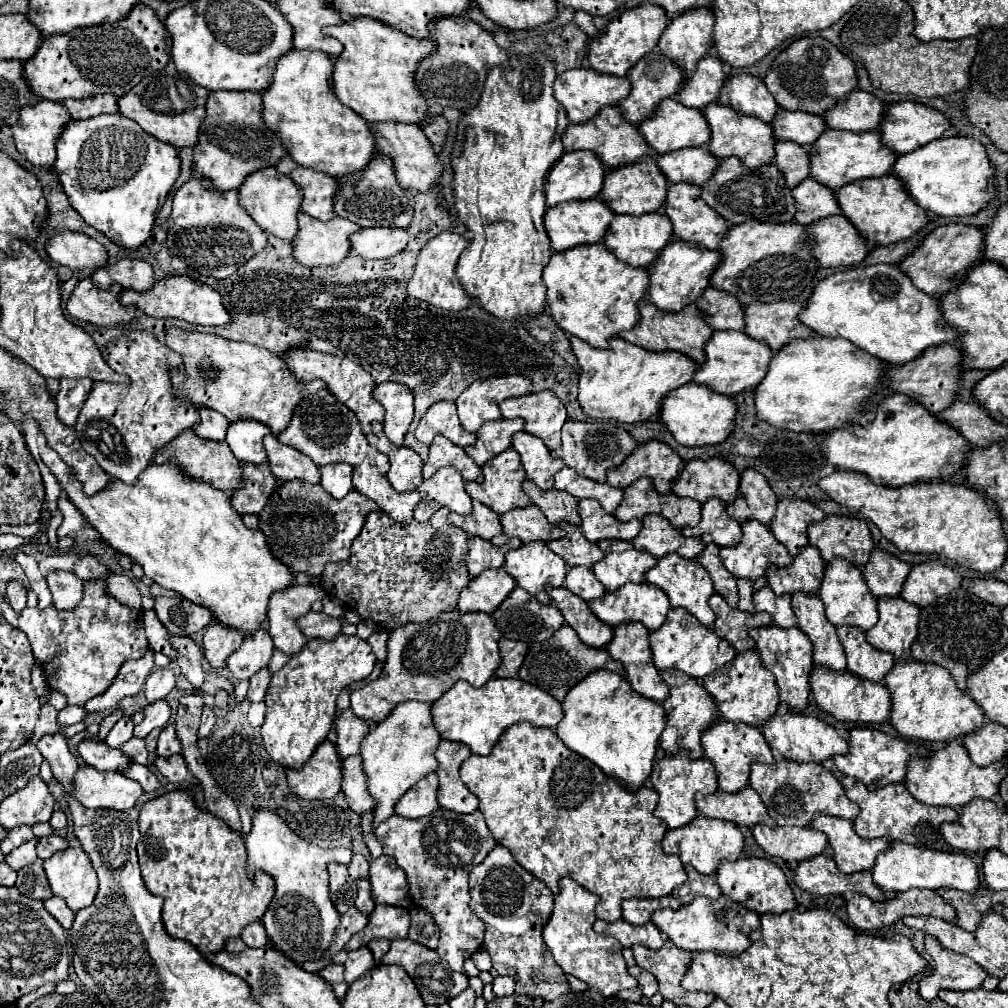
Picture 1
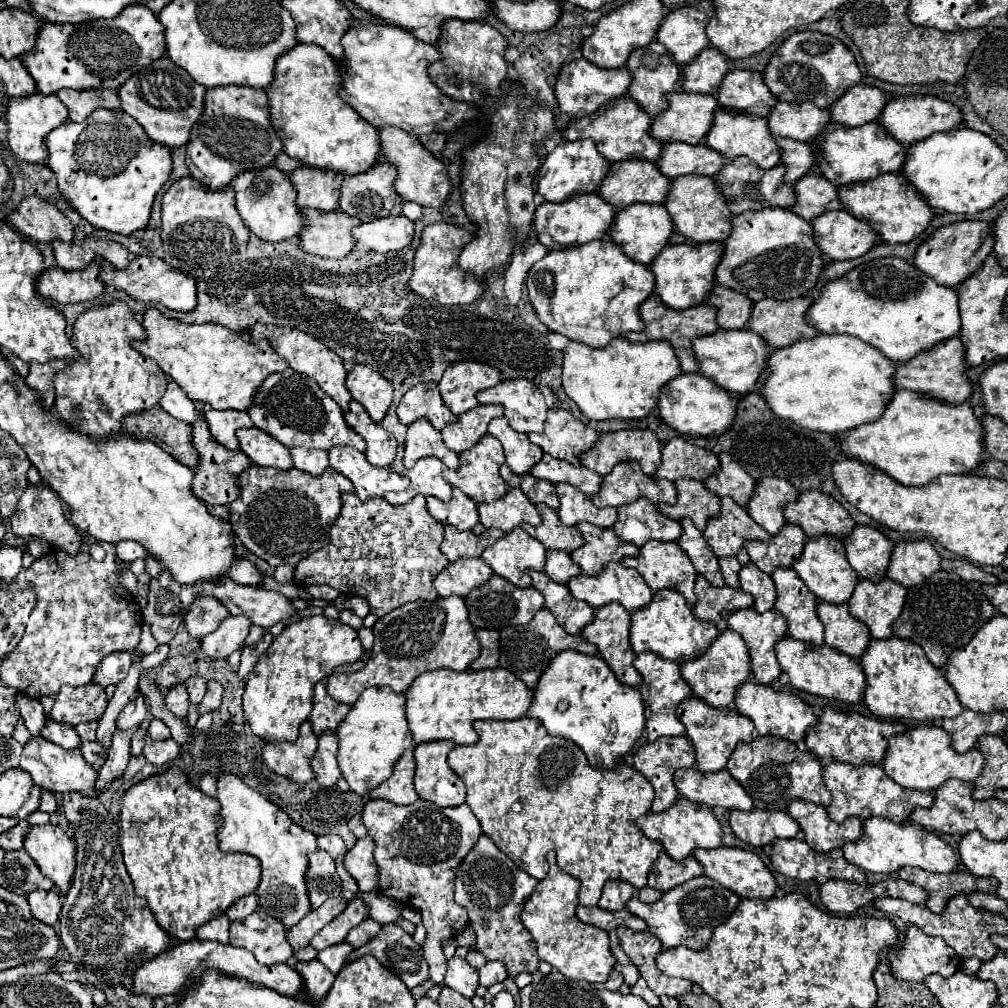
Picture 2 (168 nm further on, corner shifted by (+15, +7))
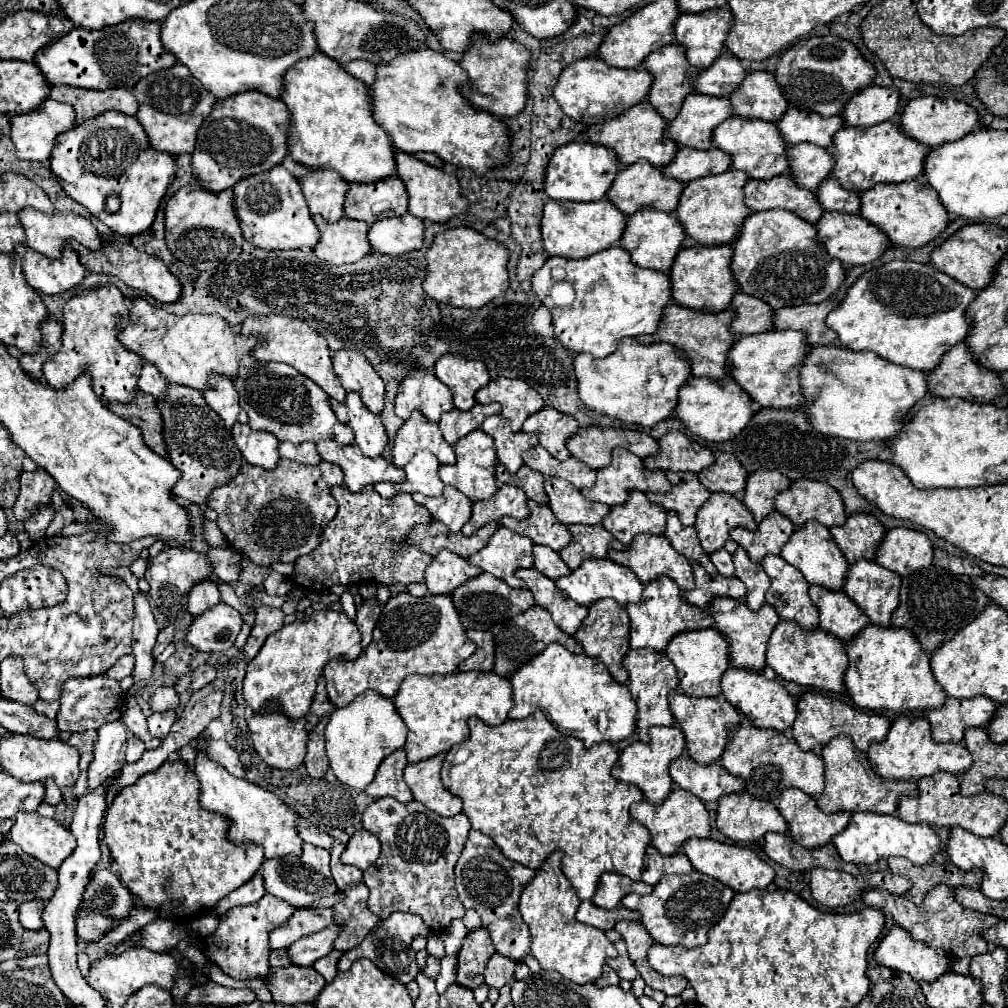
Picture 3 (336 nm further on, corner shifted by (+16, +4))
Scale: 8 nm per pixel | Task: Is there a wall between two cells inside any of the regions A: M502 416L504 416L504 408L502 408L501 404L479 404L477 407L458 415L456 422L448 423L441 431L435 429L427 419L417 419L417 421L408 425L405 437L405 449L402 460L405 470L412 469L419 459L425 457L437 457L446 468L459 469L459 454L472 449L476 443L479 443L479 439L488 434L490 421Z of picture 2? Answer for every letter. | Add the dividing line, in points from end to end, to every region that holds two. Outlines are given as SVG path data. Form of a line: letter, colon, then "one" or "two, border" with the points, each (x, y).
A: two, border (440, 431), (443, 443), (458, 454)

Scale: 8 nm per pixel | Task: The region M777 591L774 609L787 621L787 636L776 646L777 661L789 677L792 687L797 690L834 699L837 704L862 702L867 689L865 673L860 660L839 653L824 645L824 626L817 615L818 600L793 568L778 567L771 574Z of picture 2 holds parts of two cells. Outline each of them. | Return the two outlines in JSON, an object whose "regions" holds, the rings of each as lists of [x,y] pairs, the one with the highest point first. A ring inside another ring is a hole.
{"regions":[[[[778,567],[773,571],[771,577],[777,591],[774,609],[781,613],[787,621],[787,636],[812,646],[824,645],[824,626],[821,624],[816,611],[817,597],[809,591],[807,585],[803,583],[793,568]]],[[[789,636],[781,639],[775,652],[781,669],[789,677],[790,685],[797,690],[825,699],[834,699],[837,704],[862,702],[867,683],[860,660],[839,653],[828,645],[812,646]]]]}

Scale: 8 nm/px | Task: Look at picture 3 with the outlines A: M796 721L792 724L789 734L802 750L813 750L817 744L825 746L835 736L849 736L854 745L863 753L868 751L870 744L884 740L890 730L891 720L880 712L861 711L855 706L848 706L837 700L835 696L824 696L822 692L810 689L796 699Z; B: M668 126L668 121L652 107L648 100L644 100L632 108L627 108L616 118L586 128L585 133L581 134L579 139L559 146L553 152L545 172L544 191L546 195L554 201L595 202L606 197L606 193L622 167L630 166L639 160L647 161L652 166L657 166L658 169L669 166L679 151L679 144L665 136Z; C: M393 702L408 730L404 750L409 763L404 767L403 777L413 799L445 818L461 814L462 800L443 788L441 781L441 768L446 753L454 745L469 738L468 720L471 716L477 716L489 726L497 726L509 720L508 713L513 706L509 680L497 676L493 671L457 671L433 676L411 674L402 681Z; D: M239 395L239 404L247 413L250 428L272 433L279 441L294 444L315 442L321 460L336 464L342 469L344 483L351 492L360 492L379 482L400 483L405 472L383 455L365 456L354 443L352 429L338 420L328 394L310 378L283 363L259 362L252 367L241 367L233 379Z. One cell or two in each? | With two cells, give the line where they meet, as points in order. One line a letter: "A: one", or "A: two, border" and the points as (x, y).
A: one
B: two, border (580, 138), (609, 147), (615, 153), (622, 166)
C: two, border (445, 753), (441, 752), (416, 763), (409, 763)
D: two, border (315, 442), (319, 439), (329, 438), (340, 444), (353, 443)

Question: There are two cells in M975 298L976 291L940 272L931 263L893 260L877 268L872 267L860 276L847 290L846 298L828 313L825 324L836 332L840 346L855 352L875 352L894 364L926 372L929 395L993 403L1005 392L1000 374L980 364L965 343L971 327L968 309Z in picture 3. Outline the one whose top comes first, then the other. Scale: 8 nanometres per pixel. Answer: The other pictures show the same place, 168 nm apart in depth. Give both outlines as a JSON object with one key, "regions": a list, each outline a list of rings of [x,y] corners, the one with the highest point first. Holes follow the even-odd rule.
{"regions":[[[[893,260],[892,262],[882,264],[877,268],[872,267],[871,270],[868,270],[864,275],[860,276],[847,290],[846,298],[837,305],[836,309],[833,309],[828,313],[825,324],[827,324],[832,331],[836,332],[838,344],[840,344],[840,346],[849,348],[849,350],[855,352],[875,352],[876,355],[881,356],[881,358],[885,358],[894,364],[914,368],[927,373],[940,366],[944,354],[947,354],[955,344],[966,341],[971,327],[971,319],[968,314],[968,309],[975,298],[976,291],[973,291],[972,288],[968,288],[965,284],[958,282],[958,280],[949,277],[948,274],[940,272],[940,270],[931,265],[931,263],[924,264],[910,260]]],[[[965,342],[955,344],[947,354],[944,354],[940,366],[927,372],[927,381],[929,395],[939,396],[939,398],[958,397],[970,402],[993,403],[1005,392],[1000,374],[980,364]]]]}

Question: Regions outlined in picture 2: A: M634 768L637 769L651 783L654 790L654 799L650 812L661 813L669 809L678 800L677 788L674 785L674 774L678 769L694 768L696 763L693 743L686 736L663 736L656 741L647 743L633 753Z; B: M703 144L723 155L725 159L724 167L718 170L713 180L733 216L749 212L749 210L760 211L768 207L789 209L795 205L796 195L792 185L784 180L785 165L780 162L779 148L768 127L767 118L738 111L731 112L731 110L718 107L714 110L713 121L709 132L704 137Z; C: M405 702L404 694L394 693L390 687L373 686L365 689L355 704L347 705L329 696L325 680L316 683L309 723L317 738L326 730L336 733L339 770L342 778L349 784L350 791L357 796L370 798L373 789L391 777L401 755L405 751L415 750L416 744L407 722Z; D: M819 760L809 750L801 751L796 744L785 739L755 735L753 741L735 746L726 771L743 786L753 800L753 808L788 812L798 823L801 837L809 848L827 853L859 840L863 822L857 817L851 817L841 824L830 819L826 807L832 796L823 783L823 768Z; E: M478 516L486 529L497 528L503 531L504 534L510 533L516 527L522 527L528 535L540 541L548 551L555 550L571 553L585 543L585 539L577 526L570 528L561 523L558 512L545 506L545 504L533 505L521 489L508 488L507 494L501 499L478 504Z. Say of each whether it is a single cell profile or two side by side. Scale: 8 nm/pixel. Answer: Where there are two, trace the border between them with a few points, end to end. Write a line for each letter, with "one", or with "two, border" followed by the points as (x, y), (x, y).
A: one
B: two, border (725, 161), (739, 155), (744, 155), (761, 168), (770, 168), (779, 162)
C: two, border (352, 705), (337, 725), (336, 732)
D: two, border (825, 807), (809, 800), (795, 798), (788, 805), (788, 811)
E: two, border (536, 505), (535, 507), (541, 518), (539, 524), (534, 526), (524, 523), (521, 526)

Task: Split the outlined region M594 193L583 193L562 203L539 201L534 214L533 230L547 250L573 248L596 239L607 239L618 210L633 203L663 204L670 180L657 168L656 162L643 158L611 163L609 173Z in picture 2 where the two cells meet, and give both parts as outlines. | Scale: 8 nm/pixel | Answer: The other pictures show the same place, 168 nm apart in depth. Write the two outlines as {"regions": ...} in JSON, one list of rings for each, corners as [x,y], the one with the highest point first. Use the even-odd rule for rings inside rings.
{"regions":[[[[643,158],[625,159],[611,163],[609,173],[601,181],[596,193],[599,197],[614,205],[615,210],[620,210],[633,205],[633,203],[663,204],[667,192],[669,192],[670,180],[657,168],[656,162]]],[[[596,192],[576,195],[562,203],[539,201],[533,230],[538,242],[547,250],[573,248],[596,239],[607,239],[616,212],[614,205],[603,201]]]]}

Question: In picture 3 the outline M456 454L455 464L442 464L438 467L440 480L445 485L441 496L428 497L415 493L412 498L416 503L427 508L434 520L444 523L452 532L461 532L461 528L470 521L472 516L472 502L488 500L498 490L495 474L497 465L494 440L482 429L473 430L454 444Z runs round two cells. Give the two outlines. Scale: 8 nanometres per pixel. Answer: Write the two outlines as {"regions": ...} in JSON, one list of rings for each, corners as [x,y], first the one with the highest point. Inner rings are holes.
{"regions":[[[[477,429],[456,442],[453,449],[456,454],[456,463],[452,465],[442,464],[438,467],[438,474],[442,483],[457,488],[471,502],[492,498],[499,487],[495,474],[495,466],[498,461],[494,440],[482,429]]],[[[445,485],[441,496],[428,497],[415,493],[416,503],[427,508],[434,520],[444,523],[452,532],[461,532],[461,528],[470,521],[472,502],[465,498],[457,488]]]]}

